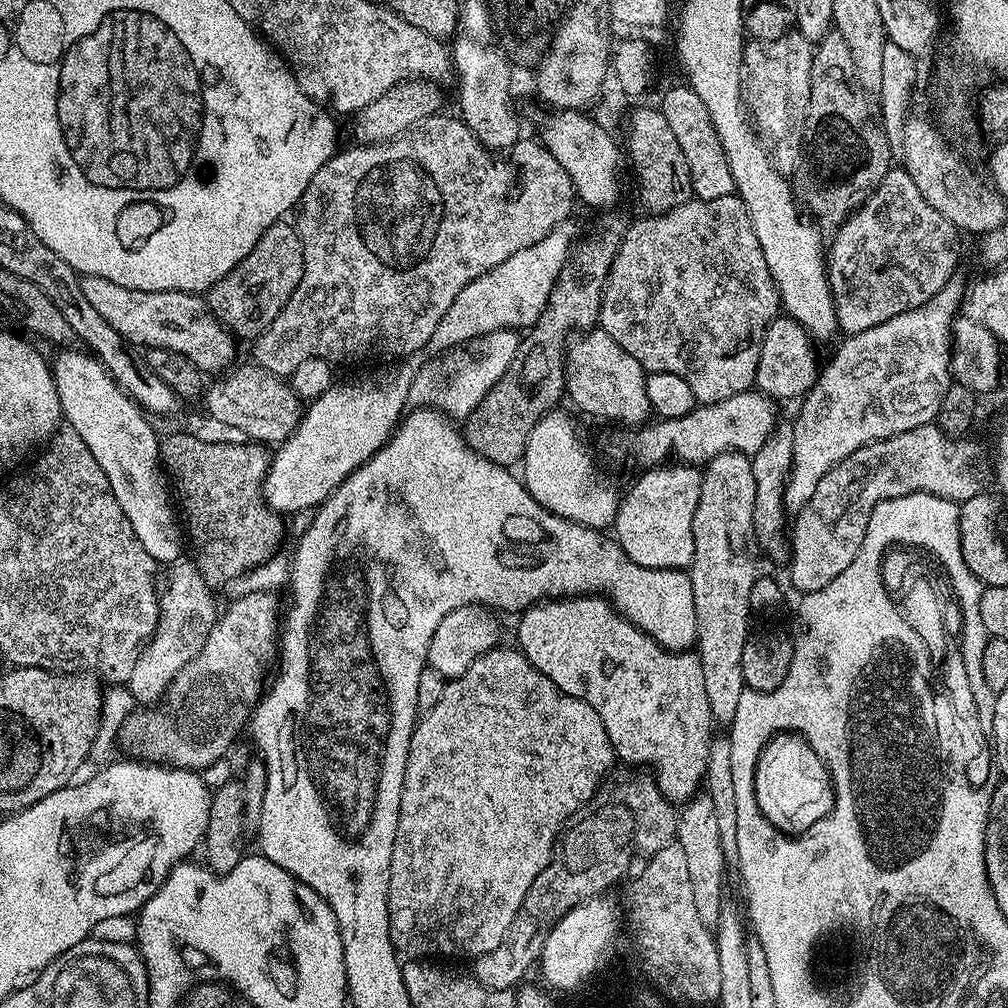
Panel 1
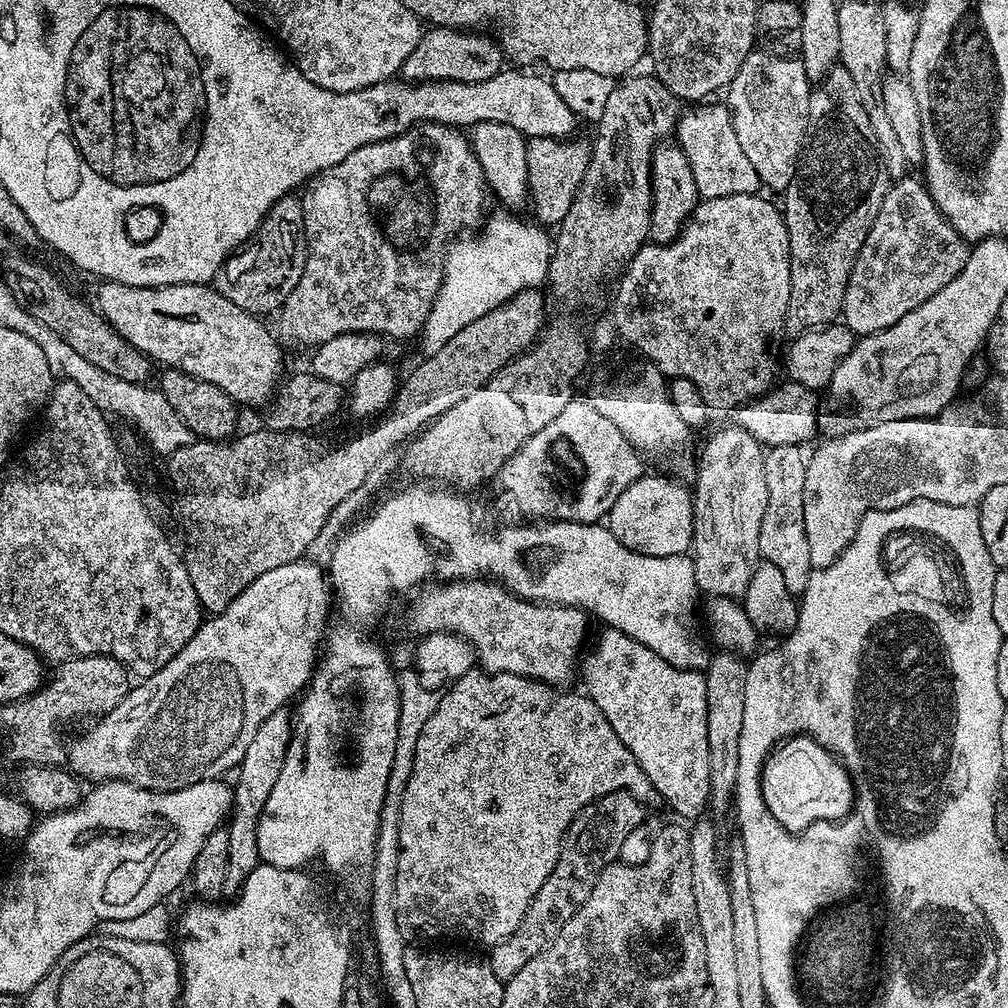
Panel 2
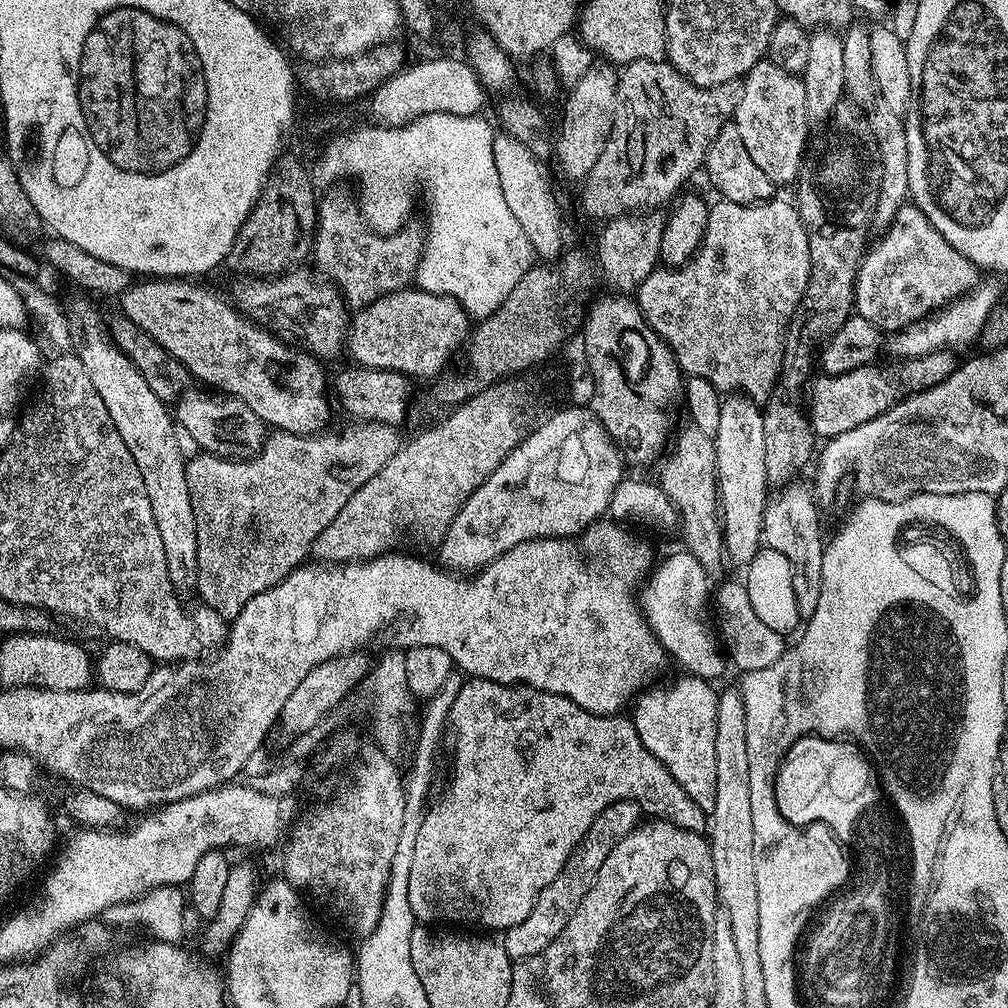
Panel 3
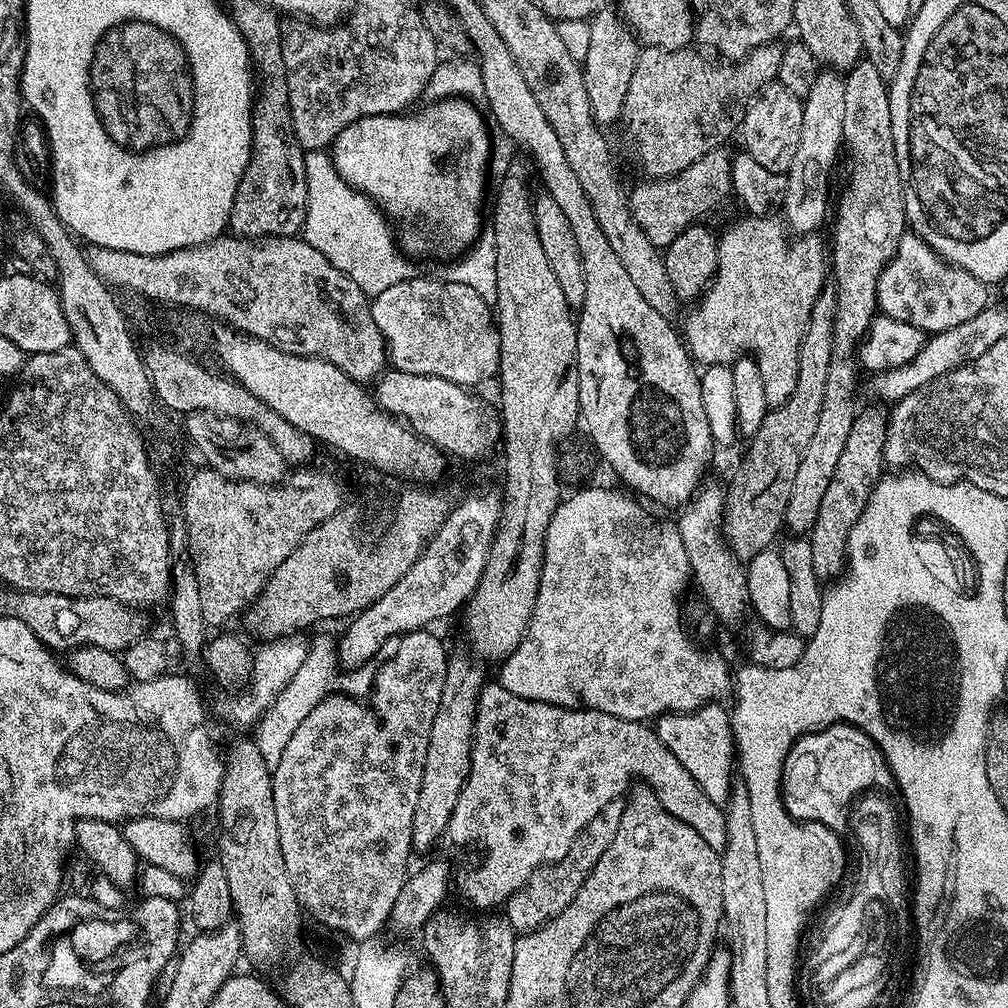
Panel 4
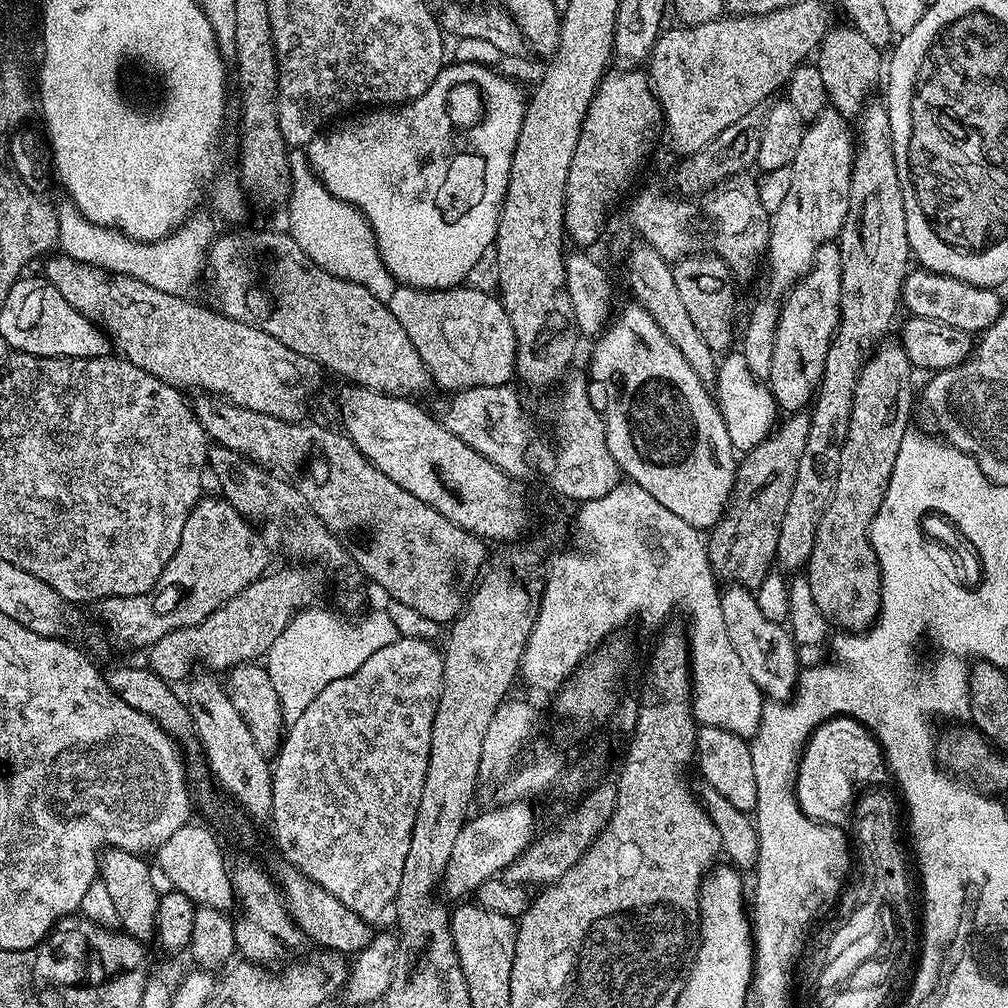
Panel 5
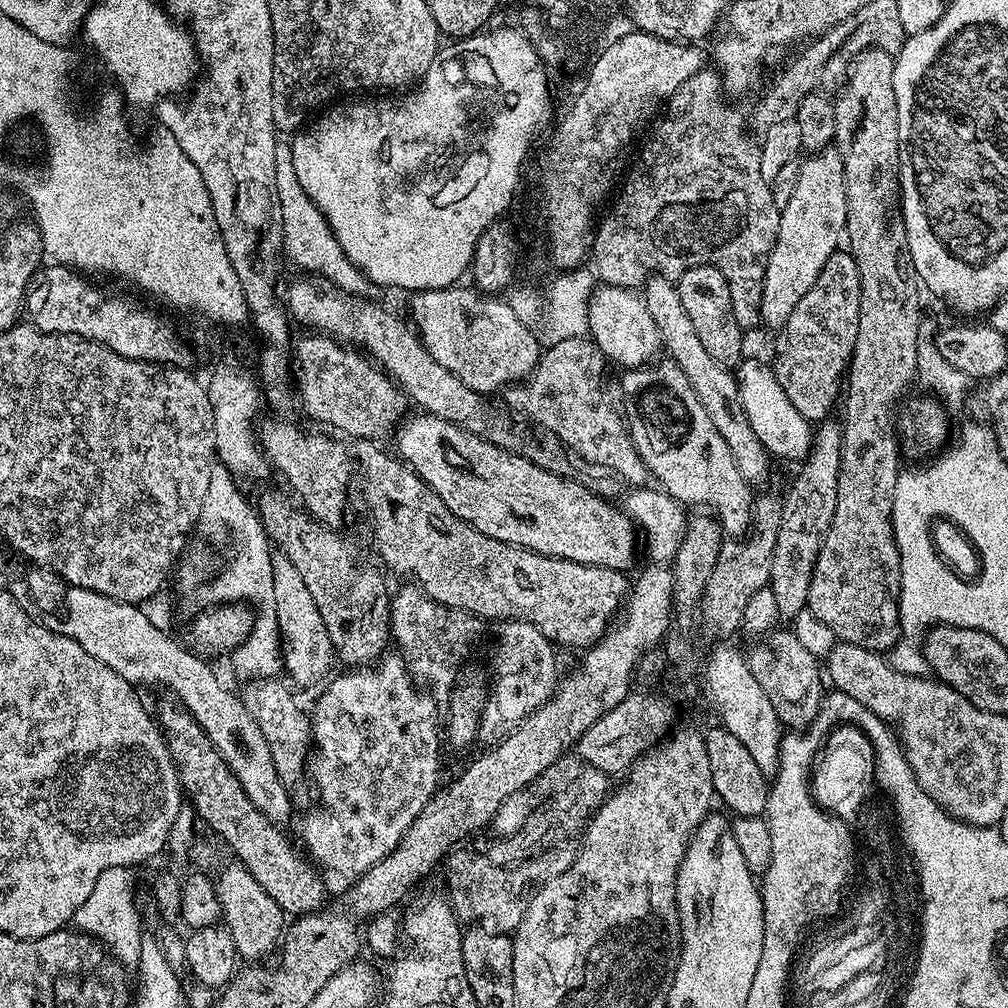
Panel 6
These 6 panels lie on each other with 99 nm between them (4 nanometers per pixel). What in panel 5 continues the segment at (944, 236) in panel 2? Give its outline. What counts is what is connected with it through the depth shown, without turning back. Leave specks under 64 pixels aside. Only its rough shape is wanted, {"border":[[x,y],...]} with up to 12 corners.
{"border":[[917,267],[903,307],[983,334],[1005,311],[996,288]]}

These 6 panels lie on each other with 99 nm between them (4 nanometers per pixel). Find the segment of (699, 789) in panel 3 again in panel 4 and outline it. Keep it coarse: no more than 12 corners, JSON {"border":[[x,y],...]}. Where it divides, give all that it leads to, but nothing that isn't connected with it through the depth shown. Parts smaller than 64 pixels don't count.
{"border":[[717,702],[670,712],[656,737],[710,802],[727,805],[737,763]]}

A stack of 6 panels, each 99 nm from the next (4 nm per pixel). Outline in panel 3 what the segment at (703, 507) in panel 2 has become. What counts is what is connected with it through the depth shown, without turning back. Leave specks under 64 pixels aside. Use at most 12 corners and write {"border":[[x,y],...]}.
{"border":[[720,401],[716,495],[724,556],[762,547],[766,430],[761,405]]}

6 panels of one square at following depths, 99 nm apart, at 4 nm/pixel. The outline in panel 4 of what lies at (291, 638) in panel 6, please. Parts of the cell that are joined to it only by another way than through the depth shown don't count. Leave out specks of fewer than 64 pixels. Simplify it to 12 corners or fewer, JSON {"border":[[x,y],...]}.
{"border":[[312,640],[298,674],[255,725],[268,768],[336,688],[338,648]]}

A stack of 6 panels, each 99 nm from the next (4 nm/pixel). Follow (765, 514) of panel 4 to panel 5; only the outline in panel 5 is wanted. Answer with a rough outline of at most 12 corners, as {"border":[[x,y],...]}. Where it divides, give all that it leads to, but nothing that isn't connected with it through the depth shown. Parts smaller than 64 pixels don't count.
{"border":[[807,411],[743,453],[706,536],[721,581],[773,571]]}

